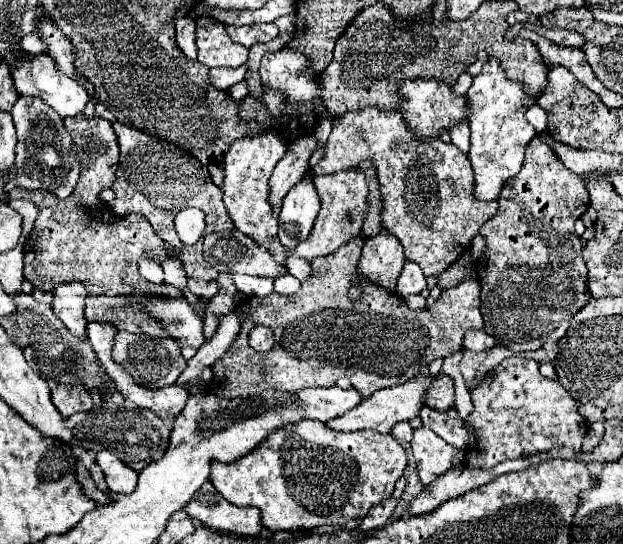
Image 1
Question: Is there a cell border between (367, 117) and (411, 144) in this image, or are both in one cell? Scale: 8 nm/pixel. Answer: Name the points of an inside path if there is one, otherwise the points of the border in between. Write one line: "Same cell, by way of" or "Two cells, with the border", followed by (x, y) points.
Same cell, by way of (379, 135), (408, 145)

